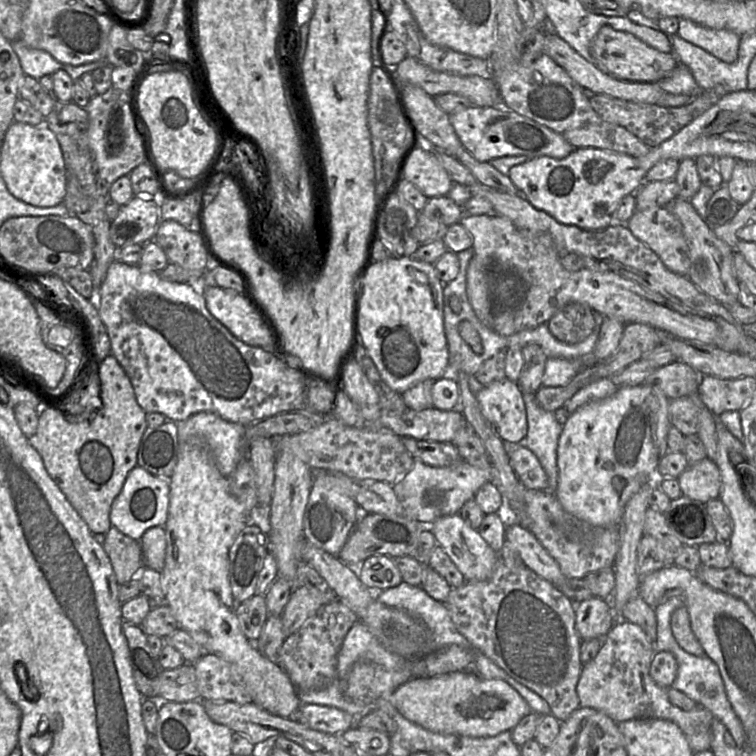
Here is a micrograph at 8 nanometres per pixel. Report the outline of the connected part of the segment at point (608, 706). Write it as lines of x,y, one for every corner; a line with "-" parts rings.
618,619
603,638
597,656
582,666
577,684
580,707
599,710
617,723
644,718
669,720
682,730
694,753
710,750
714,715
698,704
692,710
684,711
669,701
668,688
655,683
649,673
654,654
654,643
640,626

